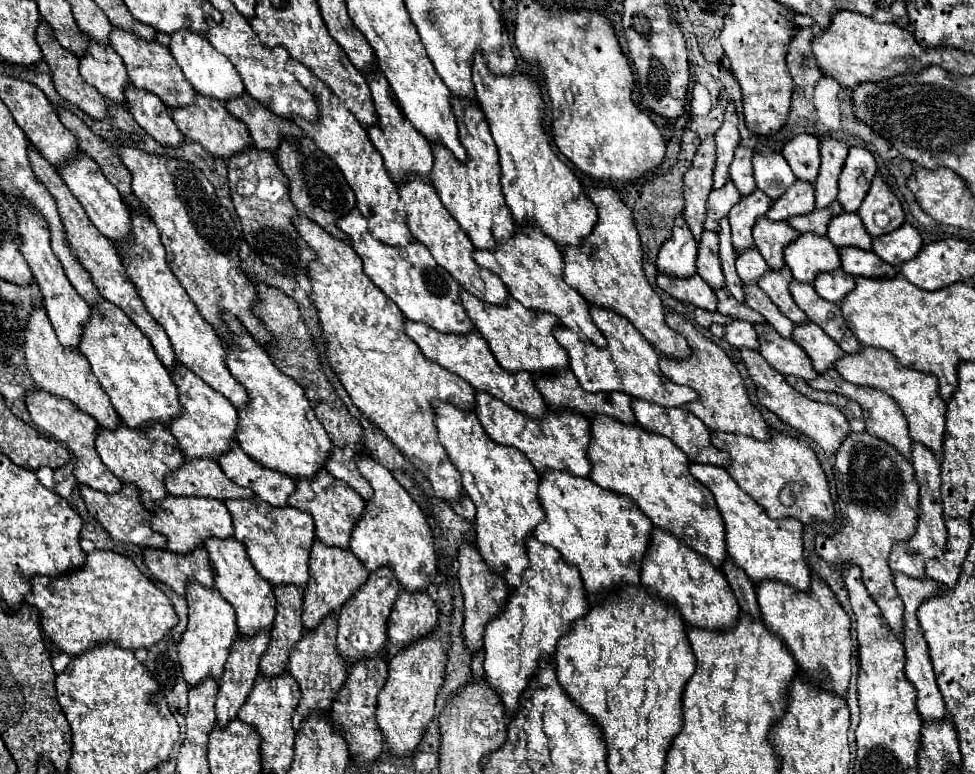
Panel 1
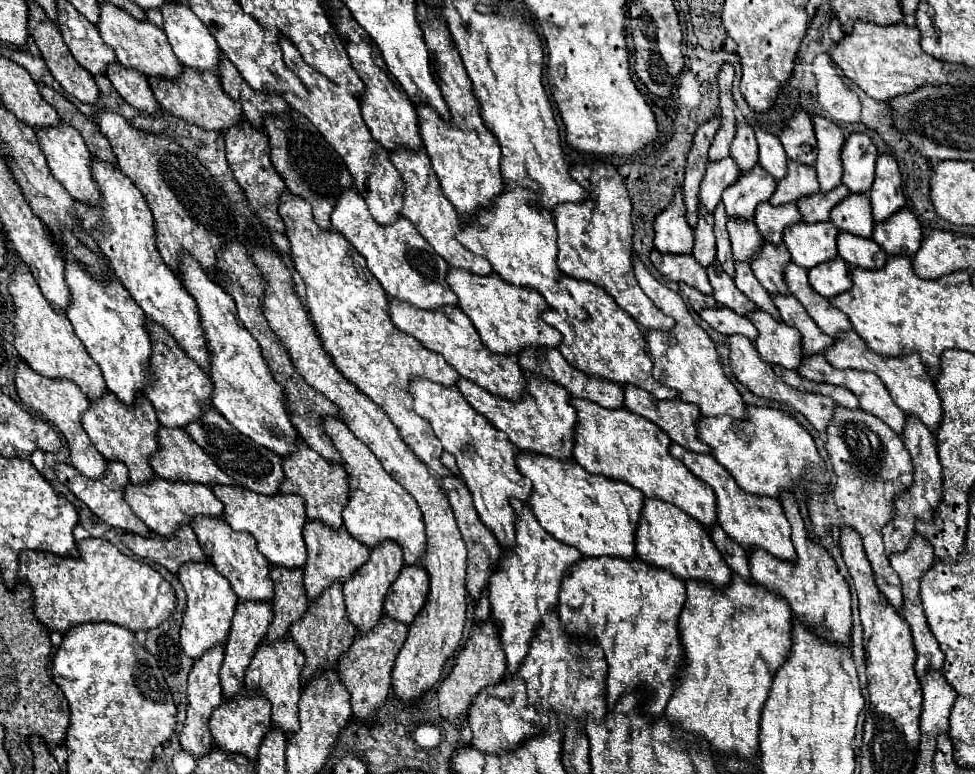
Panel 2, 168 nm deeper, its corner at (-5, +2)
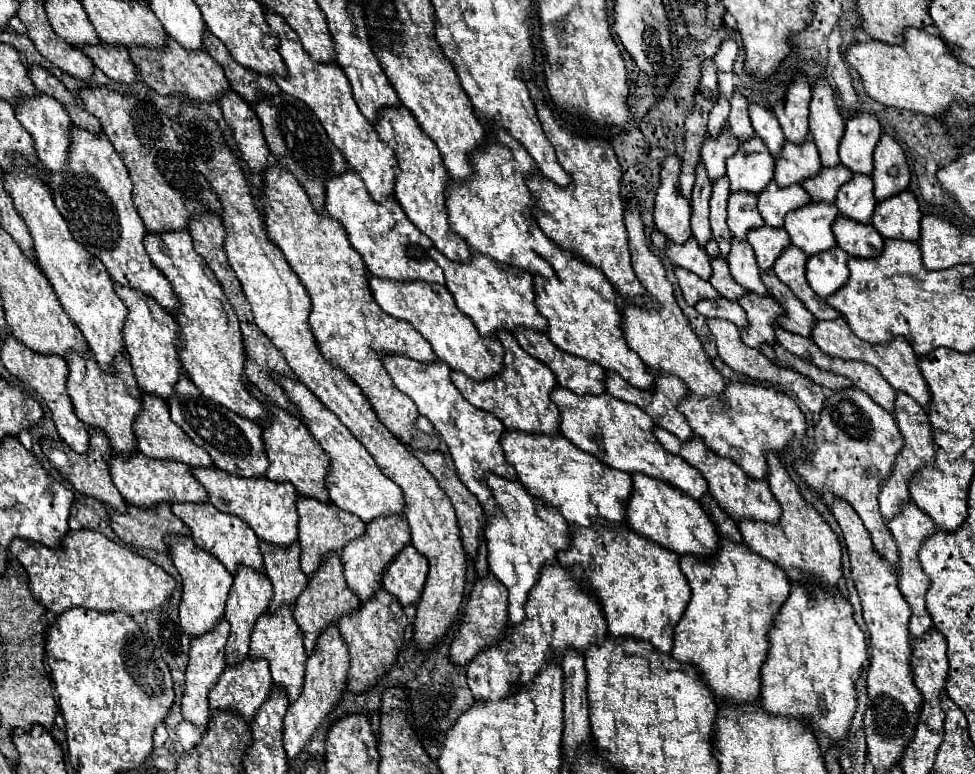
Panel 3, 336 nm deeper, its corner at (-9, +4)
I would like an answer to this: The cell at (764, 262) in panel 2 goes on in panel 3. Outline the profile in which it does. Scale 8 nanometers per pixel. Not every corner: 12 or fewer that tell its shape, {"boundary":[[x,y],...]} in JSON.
{"boundary":[[751,230],[757,264],[771,272],[781,252],[791,246],[785,230]]}

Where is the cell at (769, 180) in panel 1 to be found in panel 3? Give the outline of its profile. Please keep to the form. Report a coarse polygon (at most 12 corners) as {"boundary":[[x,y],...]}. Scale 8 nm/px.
{"boundary":[[751,104],[749,116],[757,136],[777,158],[785,146],[775,114]]}

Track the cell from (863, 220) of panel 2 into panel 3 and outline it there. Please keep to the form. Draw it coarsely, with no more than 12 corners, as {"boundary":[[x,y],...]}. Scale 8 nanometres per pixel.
{"boundary":[[857,174],[841,186],[841,216],[871,224],[877,200],[871,176]]}

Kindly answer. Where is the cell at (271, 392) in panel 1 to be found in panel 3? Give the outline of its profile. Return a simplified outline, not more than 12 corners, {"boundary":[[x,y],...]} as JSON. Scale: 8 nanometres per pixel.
{"boundary":[[189,230],[145,248],[181,300],[179,356],[203,396],[265,426],[239,318]]}

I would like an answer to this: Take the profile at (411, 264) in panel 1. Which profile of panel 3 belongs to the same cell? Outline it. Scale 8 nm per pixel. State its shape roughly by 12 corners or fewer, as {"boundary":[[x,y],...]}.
{"boundary":[[357,172],[327,182],[325,210],[373,276],[445,284],[433,242]]}

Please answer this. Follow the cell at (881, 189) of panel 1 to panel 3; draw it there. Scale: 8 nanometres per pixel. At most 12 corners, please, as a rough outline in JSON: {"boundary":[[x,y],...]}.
{"boundary":[[881,136],[875,154],[875,198],[883,202],[909,186],[901,146]]}

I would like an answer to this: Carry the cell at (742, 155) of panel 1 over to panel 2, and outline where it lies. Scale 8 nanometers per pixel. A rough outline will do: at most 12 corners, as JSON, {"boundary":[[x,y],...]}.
{"boundary":[[737,122],[729,154],[741,172],[757,164],[757,142],[747,122]]}

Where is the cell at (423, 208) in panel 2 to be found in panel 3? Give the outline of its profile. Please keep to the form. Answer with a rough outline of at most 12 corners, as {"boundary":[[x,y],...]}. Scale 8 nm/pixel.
{"boundary":[[407,108],[375,130],[401,166],[395,198],[451,260],[471,262],[449,226],[449,174]]}

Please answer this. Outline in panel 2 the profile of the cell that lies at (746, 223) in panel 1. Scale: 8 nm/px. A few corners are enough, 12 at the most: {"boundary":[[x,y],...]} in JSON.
{"boundary":[[755,164],[723,192],[725,212],[753,218],[775,178]]}

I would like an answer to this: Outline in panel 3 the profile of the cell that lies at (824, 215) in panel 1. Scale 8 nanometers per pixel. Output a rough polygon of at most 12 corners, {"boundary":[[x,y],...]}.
{"boundary":[[839,164],[821,168],[801,186],[813,202],[833,204],[853,172]]}

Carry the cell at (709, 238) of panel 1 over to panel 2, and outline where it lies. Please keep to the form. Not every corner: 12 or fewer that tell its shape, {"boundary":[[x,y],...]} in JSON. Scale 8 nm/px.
{"boundary":[[699,210],[693,256],[703,266],[715,260],[713,216]]}

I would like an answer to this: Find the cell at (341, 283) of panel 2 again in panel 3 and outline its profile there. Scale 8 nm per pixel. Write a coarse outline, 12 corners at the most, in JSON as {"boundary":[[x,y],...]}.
{"boundary":[[263,172],[265,228],[303,282],[321,352],[413,450],[439,450],[383,356],[437,354],[373,300],[345,228]]}

